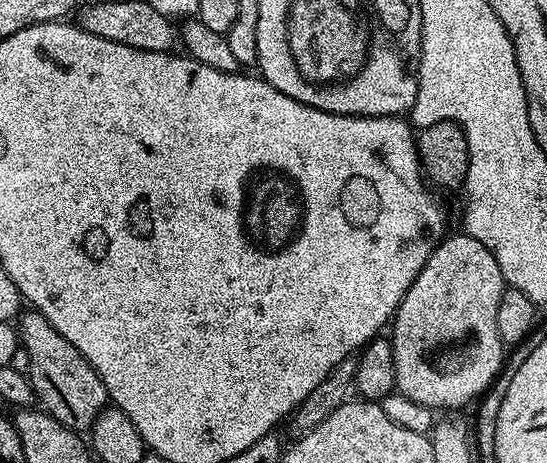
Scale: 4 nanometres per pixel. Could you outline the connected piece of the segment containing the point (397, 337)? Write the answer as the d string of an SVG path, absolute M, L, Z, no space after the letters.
M457 232L454 238L449 236L438 241L427 264L405 293L397 313L391 319L396 393L435 412L457 412L472 398L480 399L503 367L503 343L497 331L495 315L499 313L499 300L506 289L507 283L503 272L499 272L499 264L495 264L495 256L491 256L479 240L470 234Z

